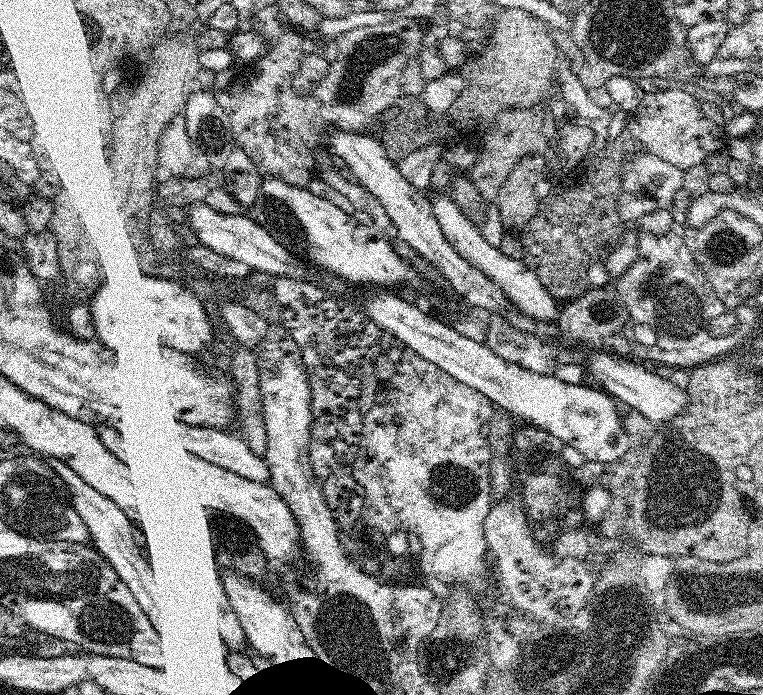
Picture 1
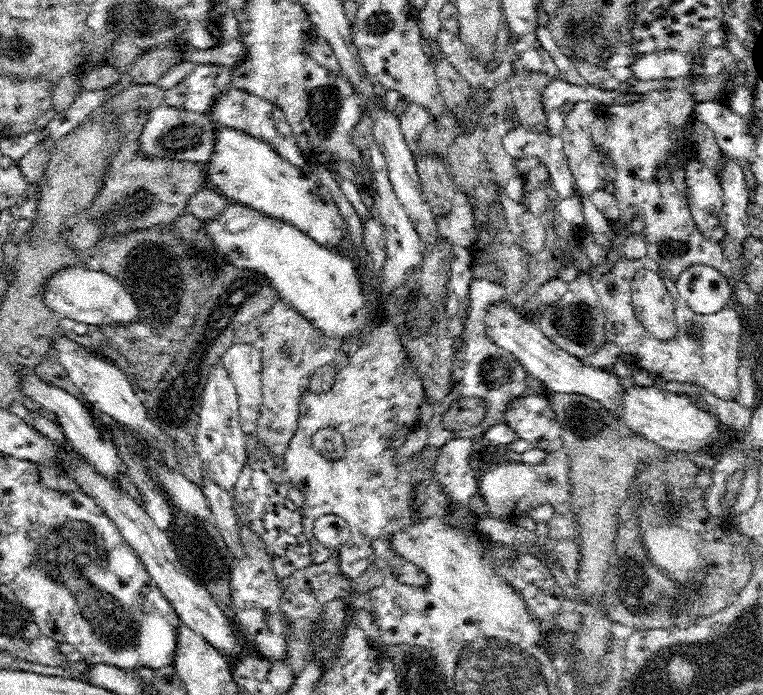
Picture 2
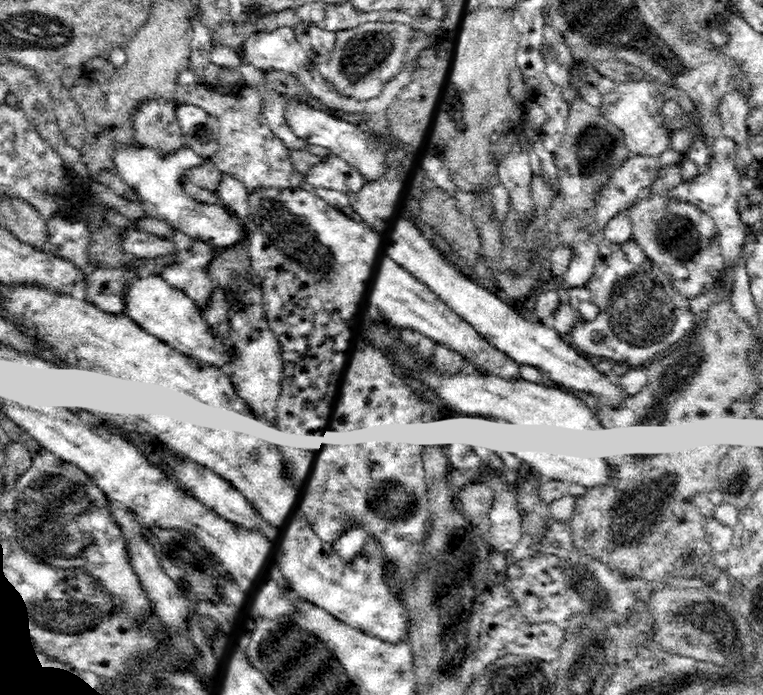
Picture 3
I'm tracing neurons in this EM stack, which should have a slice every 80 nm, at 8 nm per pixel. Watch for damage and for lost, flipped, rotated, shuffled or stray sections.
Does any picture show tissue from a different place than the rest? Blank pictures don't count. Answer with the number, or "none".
none

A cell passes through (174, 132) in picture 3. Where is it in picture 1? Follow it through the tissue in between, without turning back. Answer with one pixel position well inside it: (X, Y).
(182, 156)

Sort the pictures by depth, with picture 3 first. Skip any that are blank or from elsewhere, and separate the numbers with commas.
3, 1, 2

